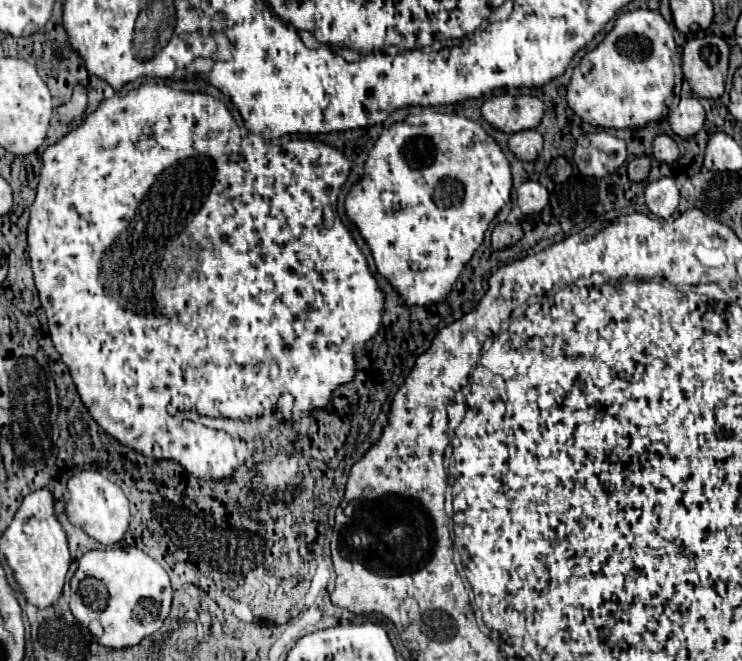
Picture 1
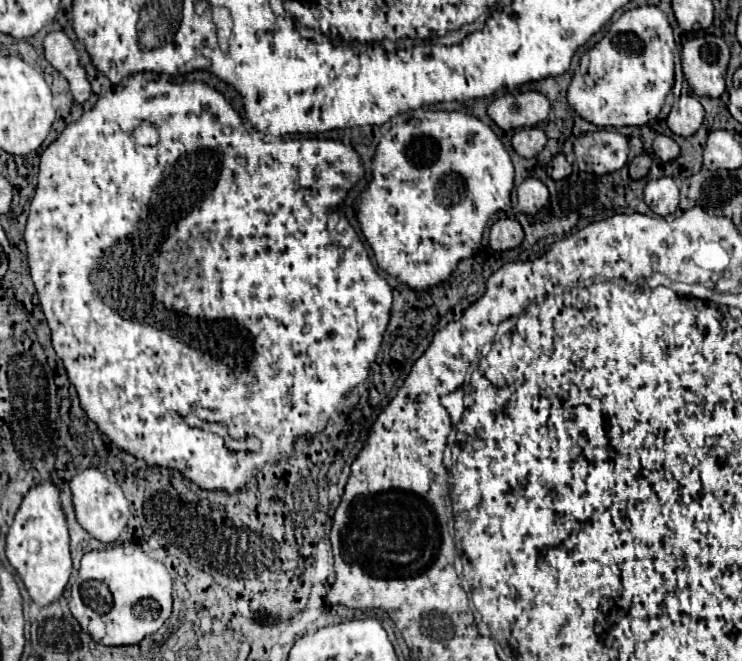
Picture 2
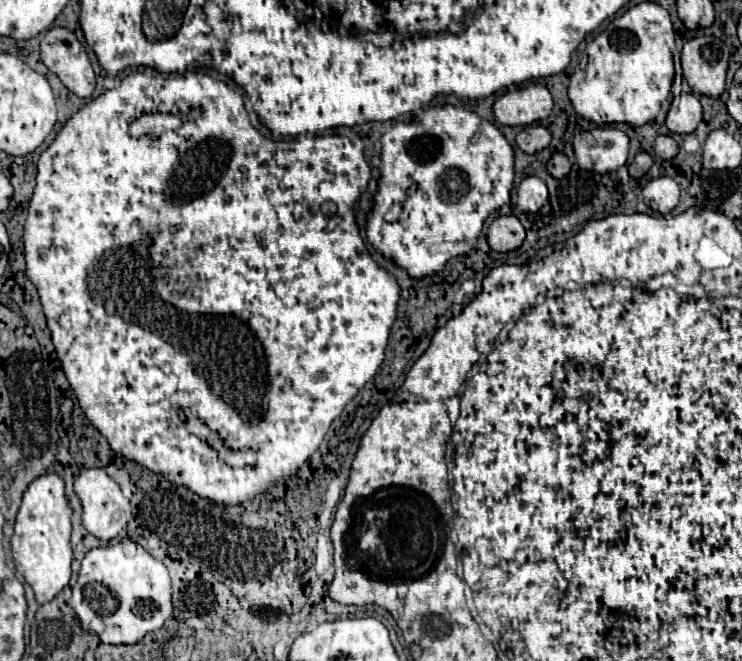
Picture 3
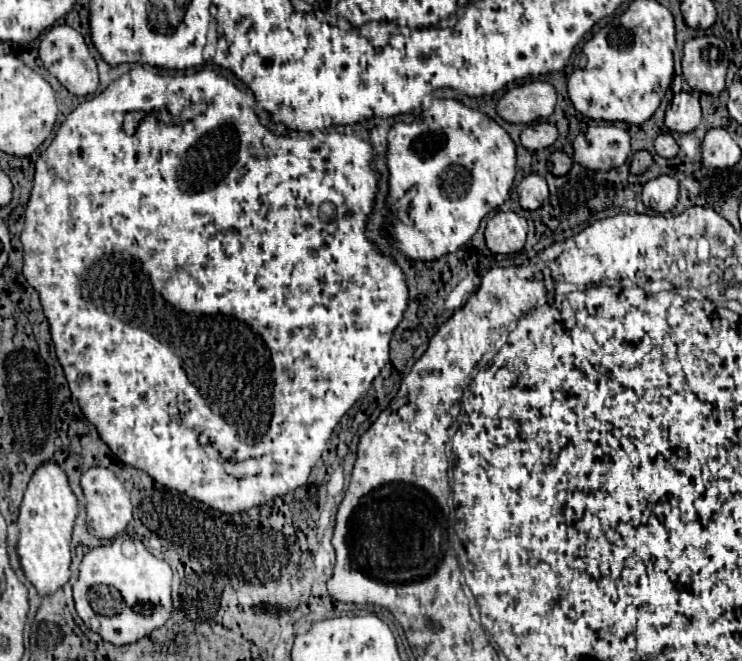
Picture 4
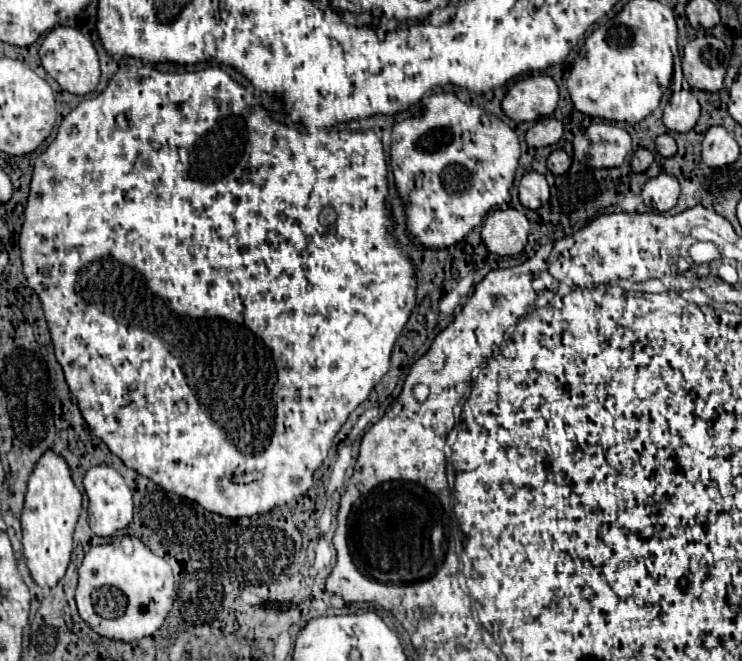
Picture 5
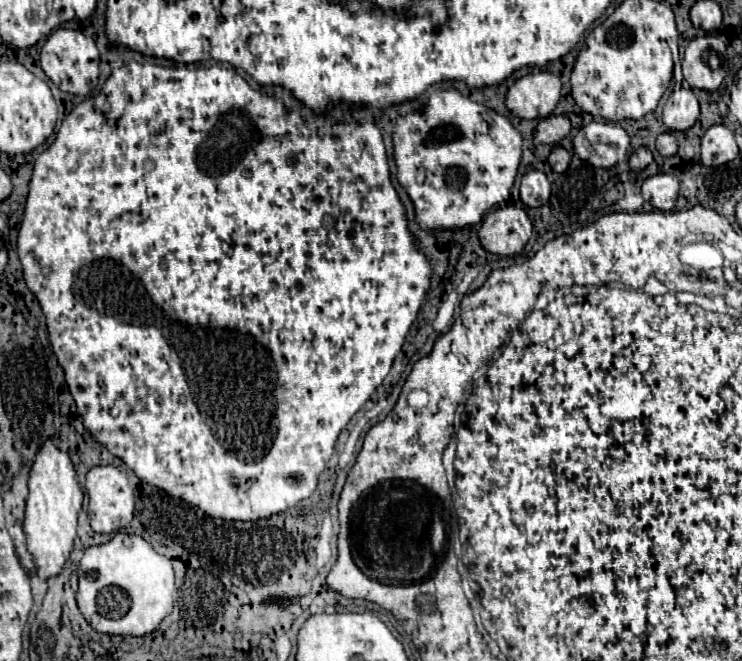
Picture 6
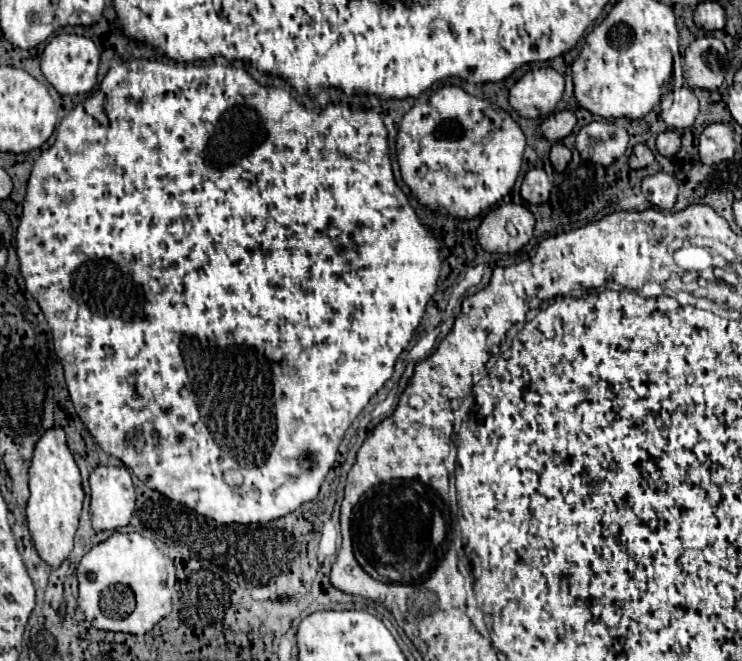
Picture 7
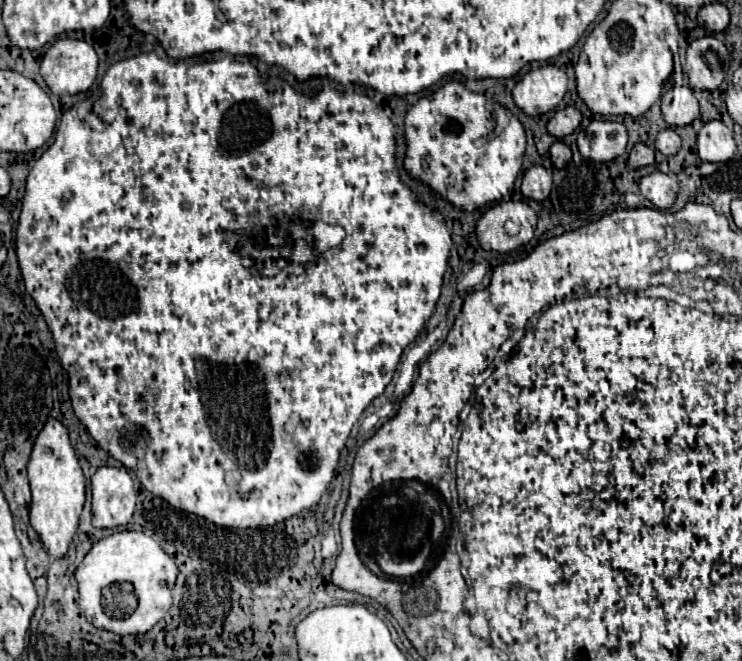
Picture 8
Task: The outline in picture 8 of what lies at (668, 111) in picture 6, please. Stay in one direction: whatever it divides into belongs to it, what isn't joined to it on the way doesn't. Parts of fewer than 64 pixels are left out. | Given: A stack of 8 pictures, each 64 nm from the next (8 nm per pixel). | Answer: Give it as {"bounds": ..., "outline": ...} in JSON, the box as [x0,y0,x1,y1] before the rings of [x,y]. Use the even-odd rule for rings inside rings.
{"bounds":[662,86,698,126],"outline":[[[676,86],[662,96],[662,116],[668,126],[688,126],[698,116],[698,100],[690,86]]]}

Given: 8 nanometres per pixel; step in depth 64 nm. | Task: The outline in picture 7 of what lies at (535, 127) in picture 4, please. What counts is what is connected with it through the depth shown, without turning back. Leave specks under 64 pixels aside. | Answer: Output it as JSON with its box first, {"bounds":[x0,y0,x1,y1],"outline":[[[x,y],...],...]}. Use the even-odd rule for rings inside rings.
{"bounds":[540,110,576,142],"outline":[[[562,110],[562,112],[554,112],[550,114],[542,124],[540,130],[544,134],[546,140],[550,142],[558,142],[564,136],[568,136],[576,126],[576,116],[572,110]]]}

